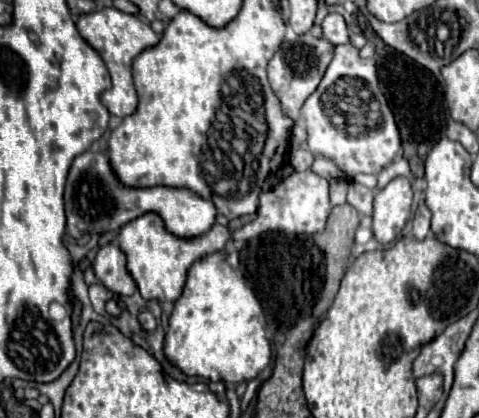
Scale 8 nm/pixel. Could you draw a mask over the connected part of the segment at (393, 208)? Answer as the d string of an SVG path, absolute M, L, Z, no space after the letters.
M406 178L392 180L386 188L378 190L374 196L372 212L372 232L380 244L394 242L412 210L412 188Z

